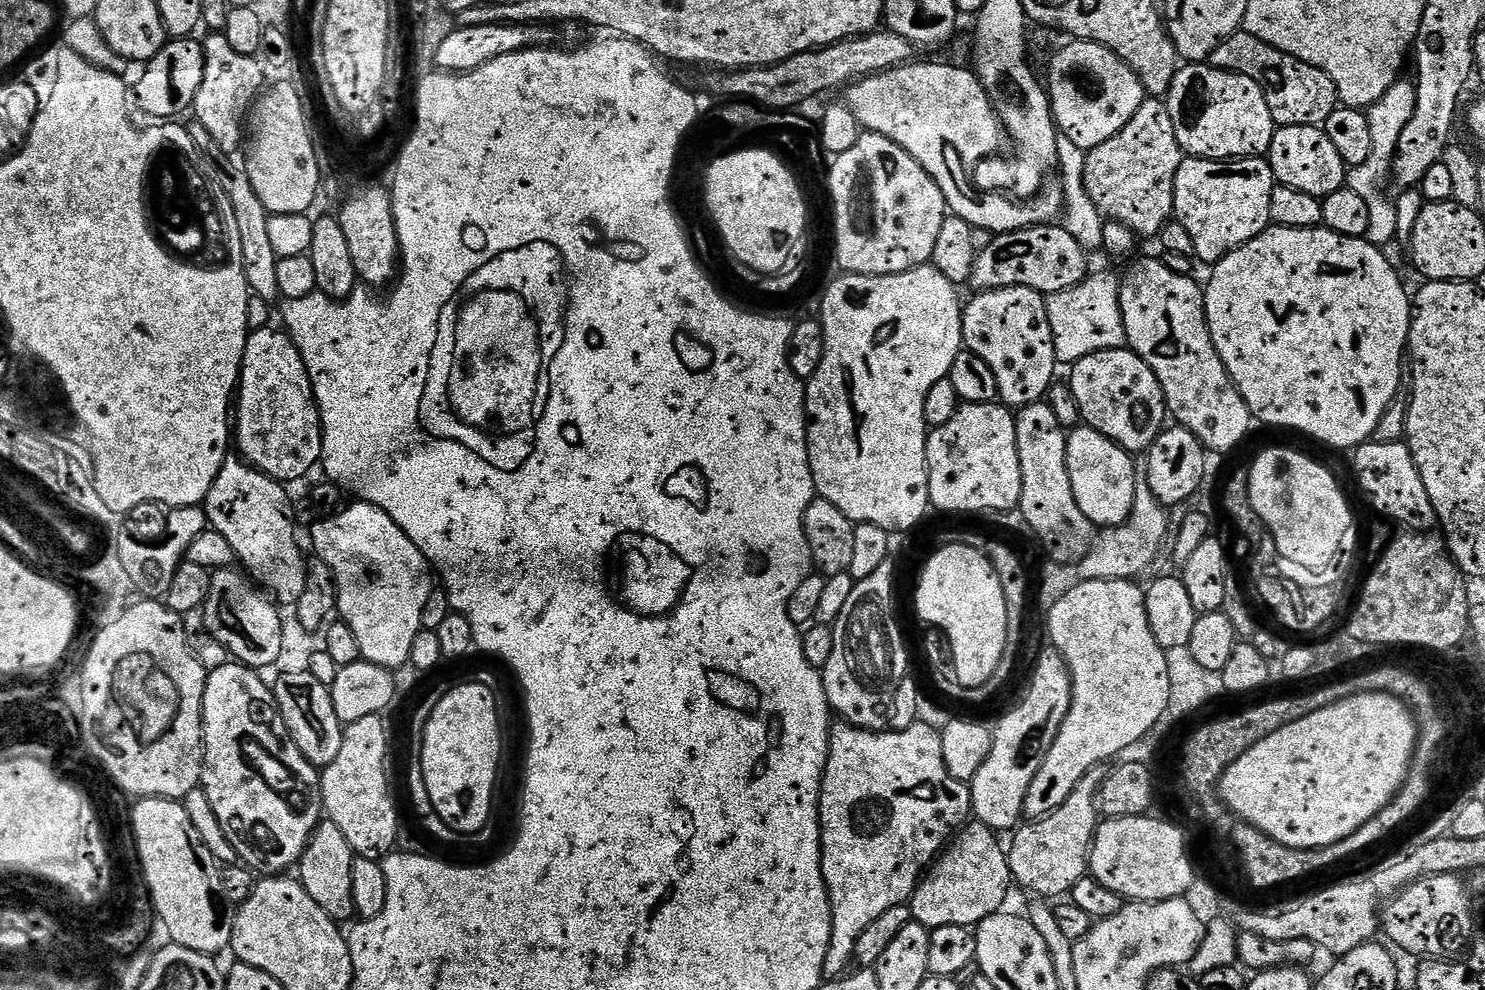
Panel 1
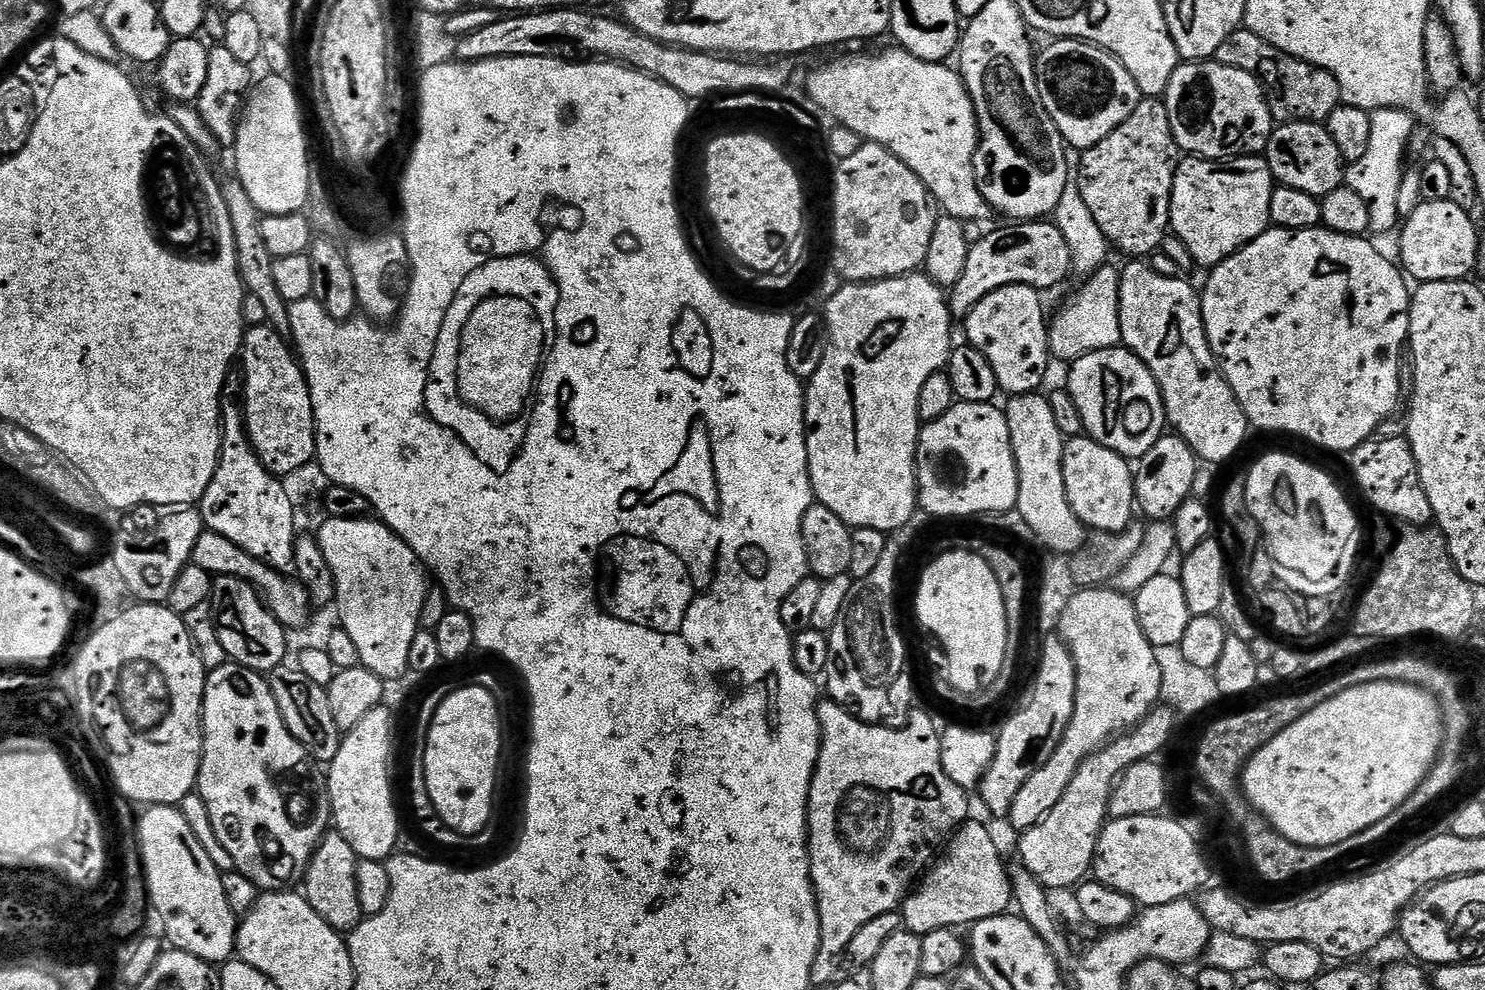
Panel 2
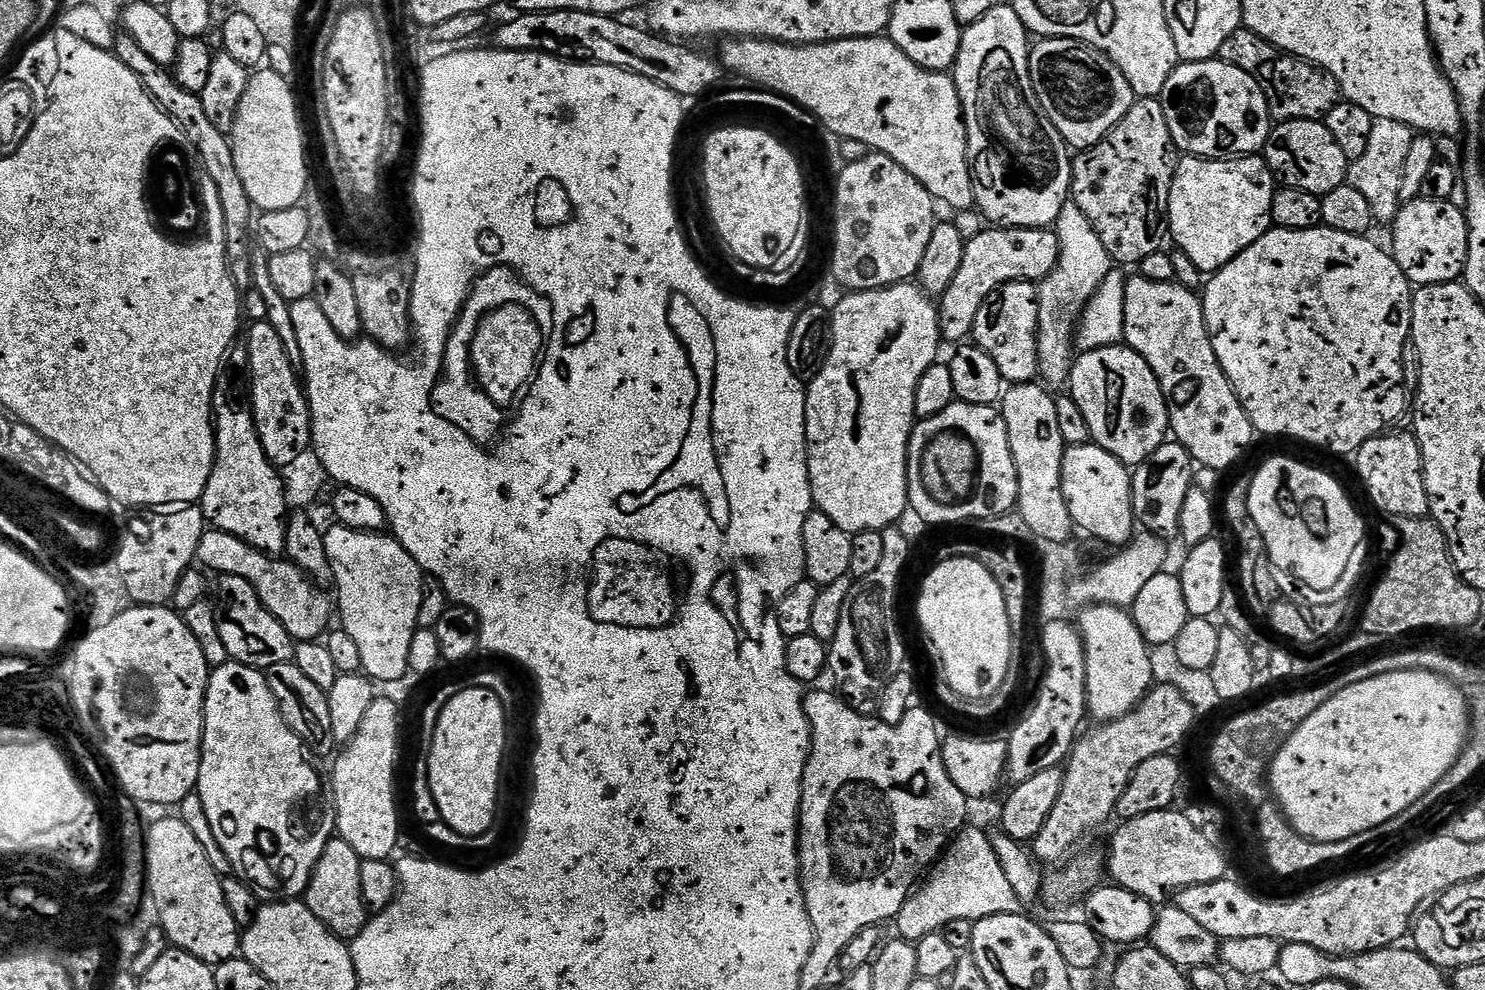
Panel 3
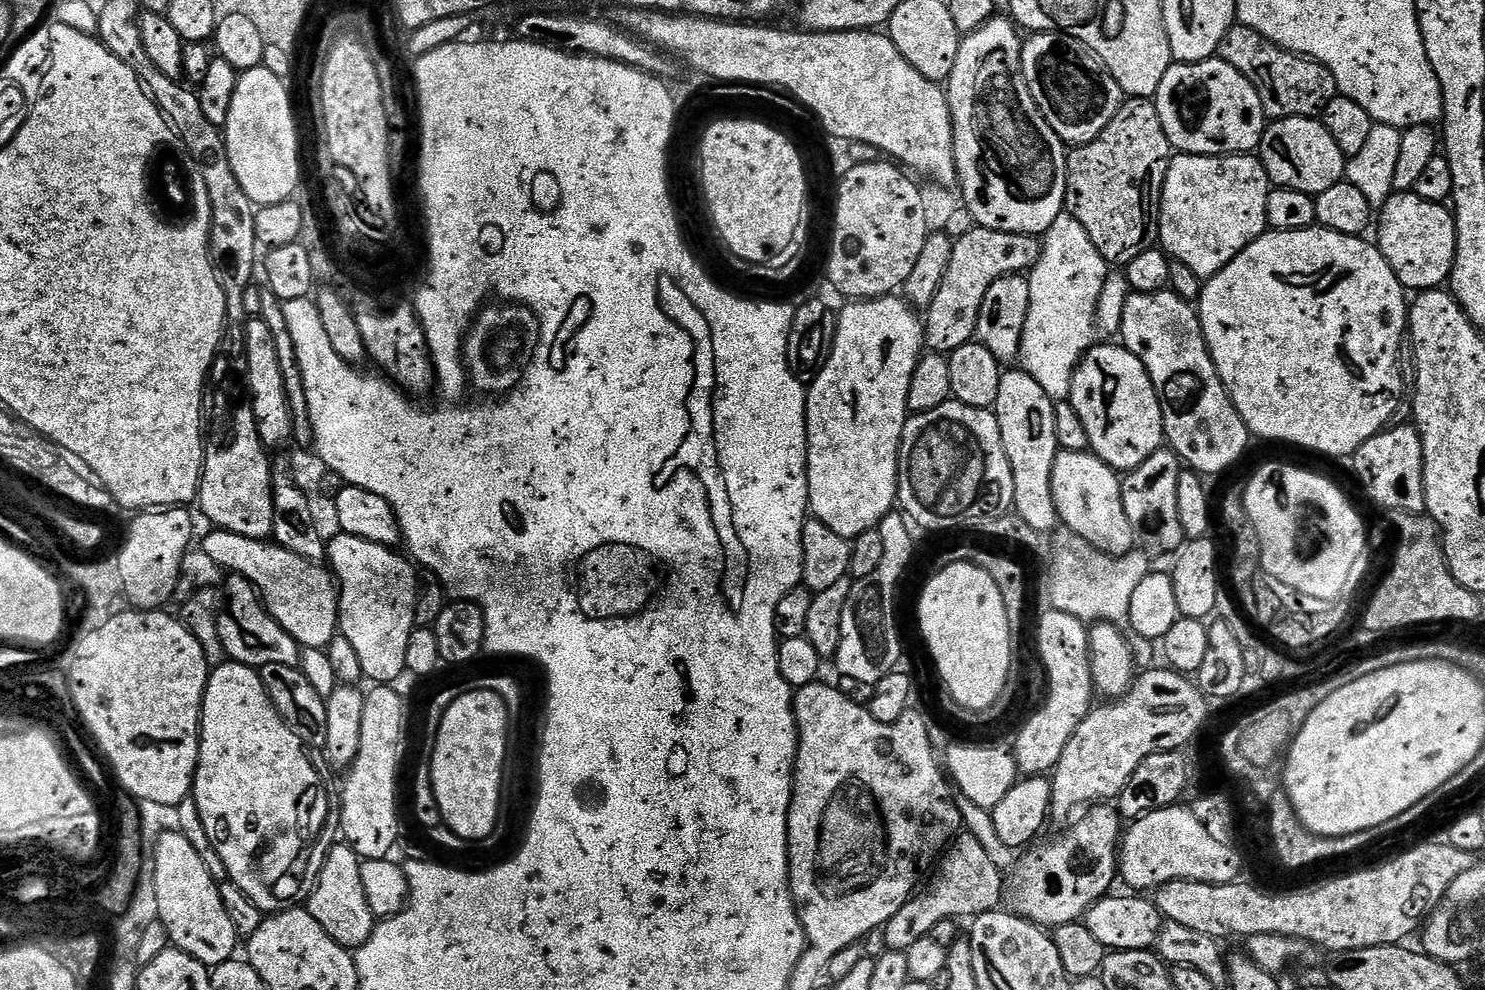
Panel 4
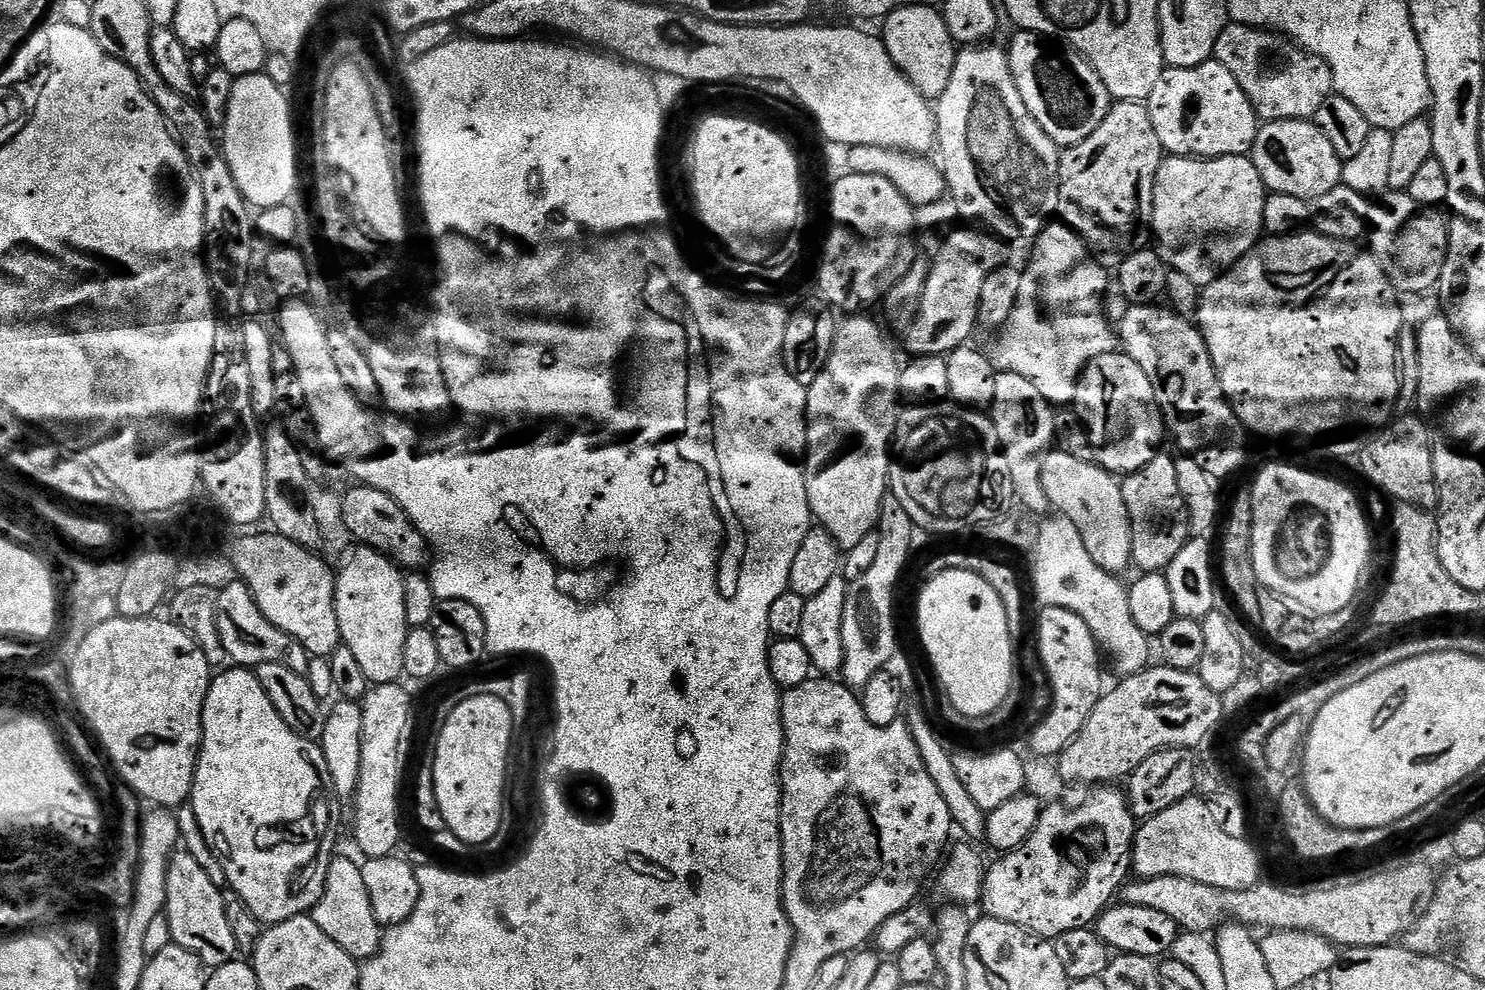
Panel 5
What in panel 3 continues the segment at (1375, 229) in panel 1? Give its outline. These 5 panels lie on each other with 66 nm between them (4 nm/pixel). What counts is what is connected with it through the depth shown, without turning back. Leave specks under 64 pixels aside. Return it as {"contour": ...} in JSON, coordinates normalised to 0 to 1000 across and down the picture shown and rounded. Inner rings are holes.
{"contour":[[[936,119],[925,121],[923,129],[922,146],[919,155],[908,169],[907,185],[919,197],[923,205],[925,223],[936,226],[942,214],[943,178],[946,171],[947,159],[949,154],[949,143],[952,133],[944,123]]]}

